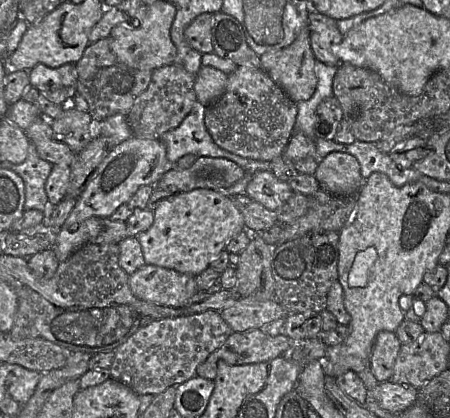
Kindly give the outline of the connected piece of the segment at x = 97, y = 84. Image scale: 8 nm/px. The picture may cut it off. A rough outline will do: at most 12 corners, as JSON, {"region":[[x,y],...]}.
{"region":[[110,37],[75,65],[77,94],[94,124],[127,115],[152,70],[121,63]]}

